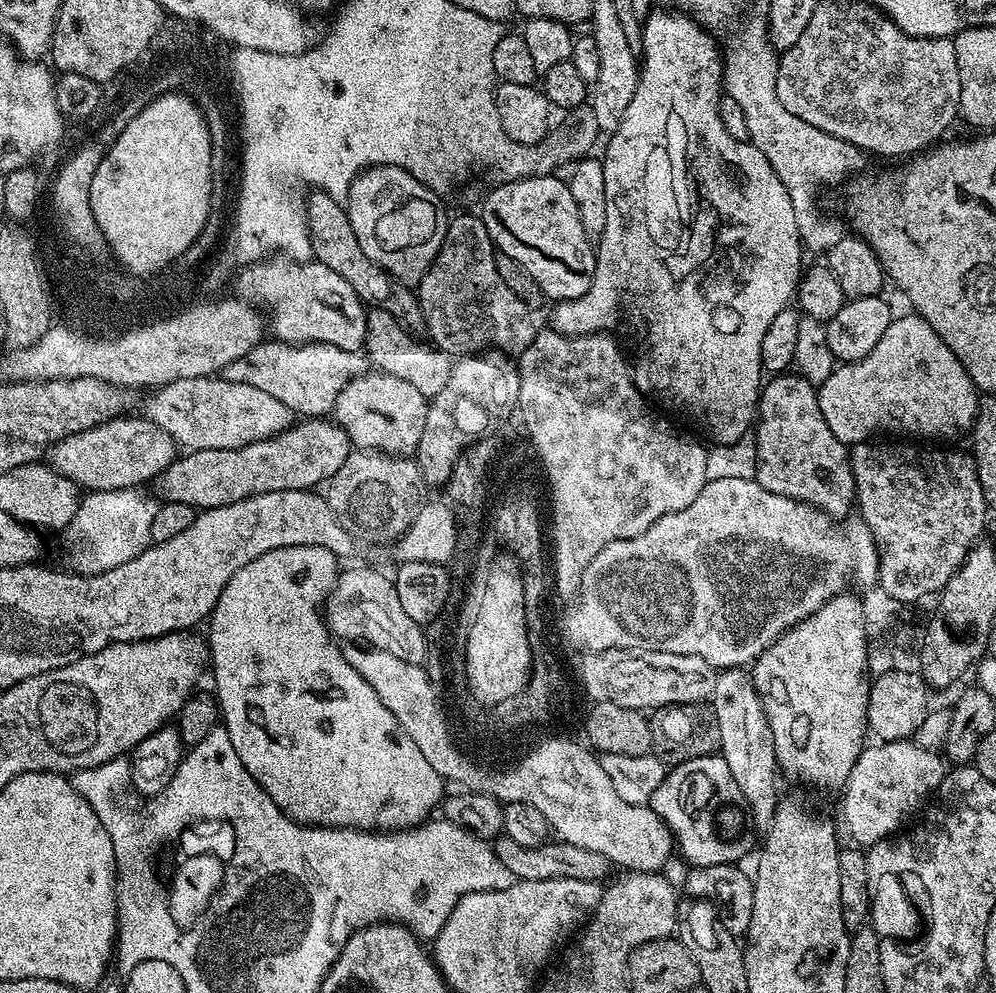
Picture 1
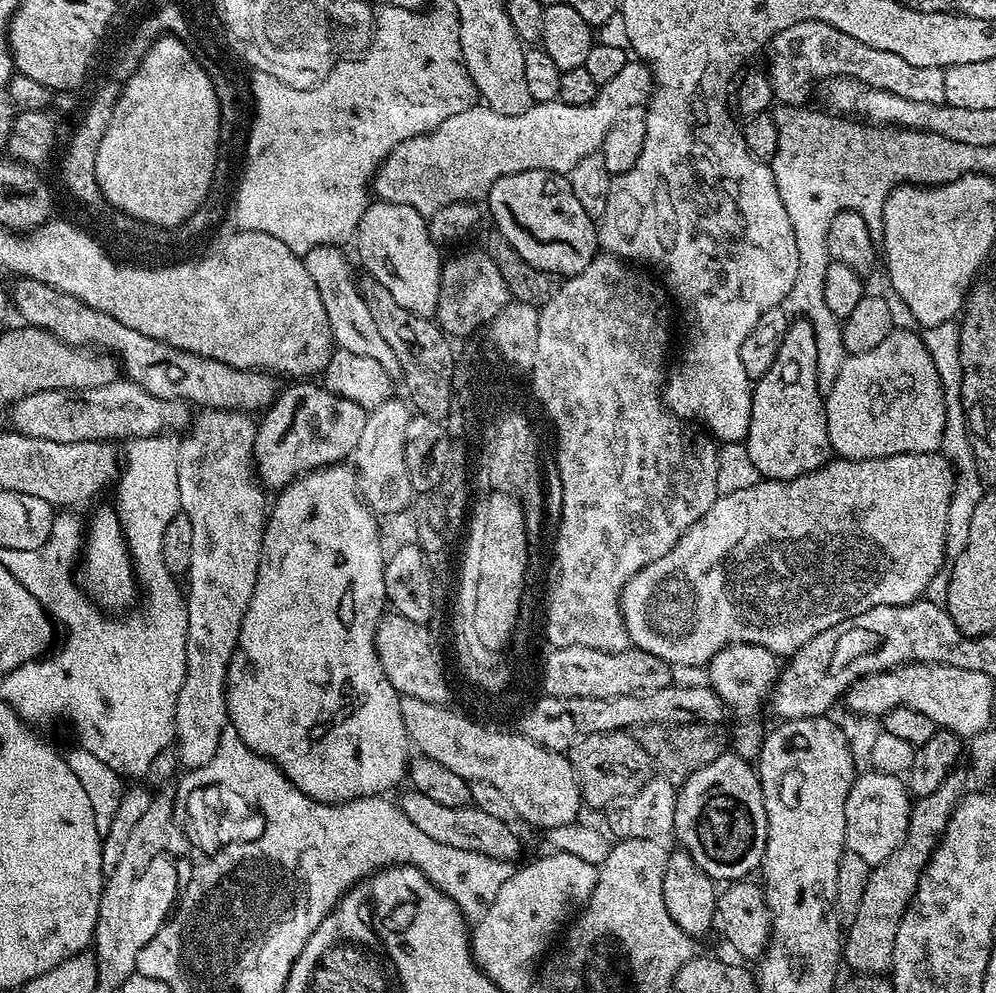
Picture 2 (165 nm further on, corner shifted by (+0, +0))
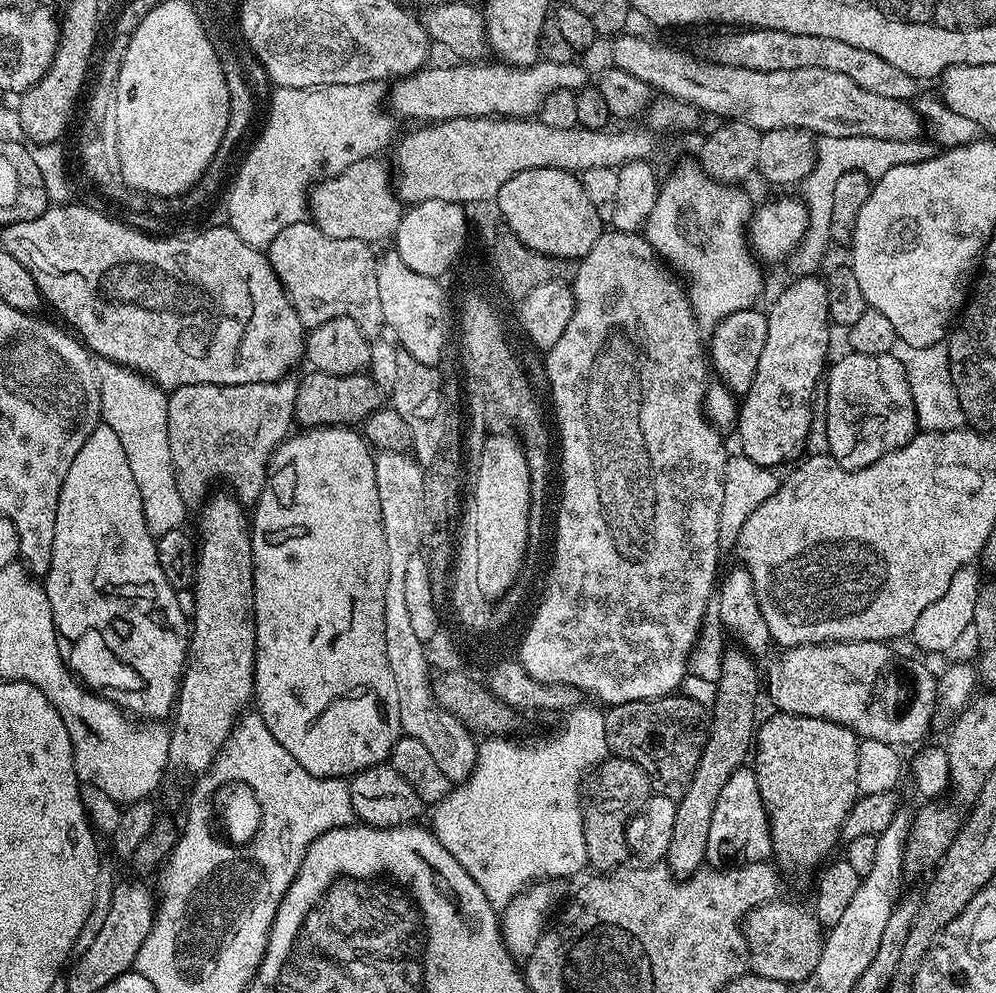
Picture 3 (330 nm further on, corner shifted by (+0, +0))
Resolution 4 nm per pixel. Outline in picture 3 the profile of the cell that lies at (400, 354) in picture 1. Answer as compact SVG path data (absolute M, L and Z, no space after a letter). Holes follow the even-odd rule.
M303 219L294 226L286 226L286 230L268 244L266 255L305 329L322 326L322 322L335 316L345 316L354 318L365 336L376 338L385 323L378 298L377 257L372 256L372 251L362 240L330 238Z

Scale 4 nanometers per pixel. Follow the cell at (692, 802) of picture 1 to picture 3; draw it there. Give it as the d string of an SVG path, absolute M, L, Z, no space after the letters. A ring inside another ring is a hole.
M751 767L739 768L722 786L714 814L710 818L710 838L708 839L707 863L724 866L729 862L747 858L749 861L767 861L772 856L772 835L768 829L768 815L758 790L756 773Z

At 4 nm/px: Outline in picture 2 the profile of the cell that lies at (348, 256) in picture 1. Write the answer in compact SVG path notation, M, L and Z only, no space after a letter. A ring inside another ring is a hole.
M361 275L358 287L361 298L370 309L374 317L374 326L378 326L378 334L386 338L386 343L400 363L402 381L408 387L407 395L414 405L415 411L421 416L428 416L433 420L436 416L444 413L447 408L448 380L451 375L451 357L448 353L448 346L441 339L436 329L431 325L416 320L414 313L406 310L398 302L394 302L394 294L382 286L370 275Z

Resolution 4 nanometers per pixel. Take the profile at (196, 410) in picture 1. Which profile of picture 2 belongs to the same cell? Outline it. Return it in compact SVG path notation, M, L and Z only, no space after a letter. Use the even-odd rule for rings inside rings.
M118 378L106 386L97 388L81 388L79 390L46 390L35 392L26 398L17 400L11 405L12 412L11 427L30 438L50 438L50 442L90 442L91 440L102 440L105 442L127 442L155 436L163 433L168 424L169 401L154 398L142 386L138 386L133 380Z

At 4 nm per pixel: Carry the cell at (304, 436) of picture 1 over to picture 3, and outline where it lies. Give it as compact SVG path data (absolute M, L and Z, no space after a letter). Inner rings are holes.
M308 370L304 377L299 377L296 385L296 401L294 402L294 420L301 429L335 428L337 426L360 426L364 419L374 410L385 407L385 389L374 382L374 378L367 371L354 374L326 374Z

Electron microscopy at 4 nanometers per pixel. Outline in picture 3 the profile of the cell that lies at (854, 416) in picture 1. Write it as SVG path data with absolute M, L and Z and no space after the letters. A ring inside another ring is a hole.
M849 351L836 365L827 369L828 397L826 398L826 418L822 421L824 436L828 439L827 451L833 460L844 468L865 468L878 458L906 446L918 431L914 398L906 382L904 367L896 354L858 354Z

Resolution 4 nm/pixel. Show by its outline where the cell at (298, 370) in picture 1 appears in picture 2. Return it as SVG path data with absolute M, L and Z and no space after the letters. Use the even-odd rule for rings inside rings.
M27 278L15 282L17 284L10 288L10 300L14 312L16 308L27 327L41 328L43 332L49 332L73 348L93 348L111 354L118 361L123 375L142 386L142 390L154 398L169 402L185 400L188 404L201 404L199 407L204 410L230 408L252 414L258 408L271 408L278 395L278 380L273 373L255 368L234 368L214 358L178 350L166 342L158 342L158 338L146 338L146 334L138 334L138 330L122 326L118 318L102 314L102 310L94 310L94 306L86 306L86 302L54 286Z

